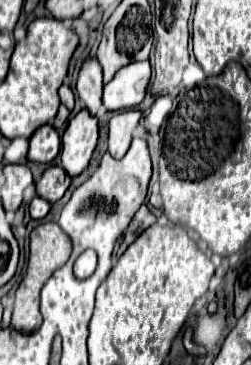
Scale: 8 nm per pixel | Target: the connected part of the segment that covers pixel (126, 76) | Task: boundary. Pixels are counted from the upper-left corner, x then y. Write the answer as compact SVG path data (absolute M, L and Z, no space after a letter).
M133 61L131 65L119 69L119 73L105 85L103 105L109 111L137 107L147 93L149 77L151 77L149 61Z

